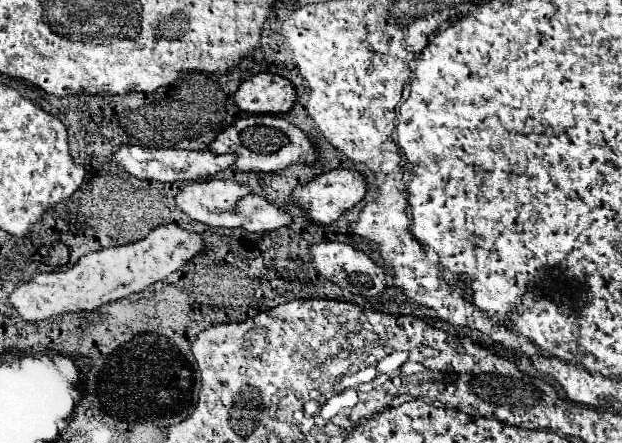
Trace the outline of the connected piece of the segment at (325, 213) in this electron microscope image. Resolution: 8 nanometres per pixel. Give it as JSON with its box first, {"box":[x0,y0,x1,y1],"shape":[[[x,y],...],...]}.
{"box":[290,169,366,225],"shape":[[[332,169],[324,175],[318,175],[310,183],[296,187],[290,193],[290,203],[294,203],[308,221],[328,225],[328,223],[336,221],[344,211],[354,207],[364,197],[364,193],[366,193],[366,181],[360,173],[348,171],[348,169]]]}

